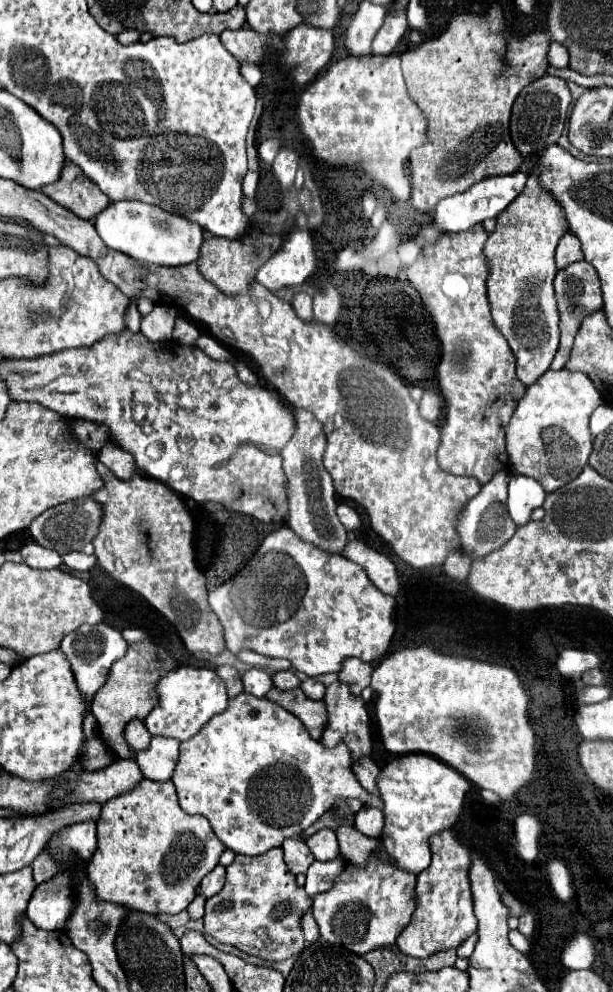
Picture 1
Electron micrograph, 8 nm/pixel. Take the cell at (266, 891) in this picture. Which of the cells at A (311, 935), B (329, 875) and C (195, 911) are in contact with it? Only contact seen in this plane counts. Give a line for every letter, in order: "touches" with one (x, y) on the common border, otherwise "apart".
A: touches (301, 928)
B: touches (306, 892)
C: touches (204, 908)

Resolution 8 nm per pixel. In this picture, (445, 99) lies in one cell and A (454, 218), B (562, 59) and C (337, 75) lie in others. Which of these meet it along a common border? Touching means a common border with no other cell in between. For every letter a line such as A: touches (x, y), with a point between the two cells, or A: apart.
A: touches (474, 185)
B: touches (547, 52)
C: touches (424, 116)

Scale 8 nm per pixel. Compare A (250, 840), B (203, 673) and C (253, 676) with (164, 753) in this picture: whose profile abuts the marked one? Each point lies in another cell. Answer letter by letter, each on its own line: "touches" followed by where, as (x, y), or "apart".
A: touches (177, 761)
B: touches (167, 737)
C: apart

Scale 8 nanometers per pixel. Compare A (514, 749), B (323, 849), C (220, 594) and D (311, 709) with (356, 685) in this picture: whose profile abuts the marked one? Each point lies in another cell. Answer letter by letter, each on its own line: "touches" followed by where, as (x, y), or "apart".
A: touches (371, 675)
B: apart
C: touches (356, 658)
D: apart

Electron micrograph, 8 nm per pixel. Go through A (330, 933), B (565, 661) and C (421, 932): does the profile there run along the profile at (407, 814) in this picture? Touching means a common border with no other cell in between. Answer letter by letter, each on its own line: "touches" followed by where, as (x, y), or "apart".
A: touches (393, 865)
B: apart
C: touches (430, 849)

